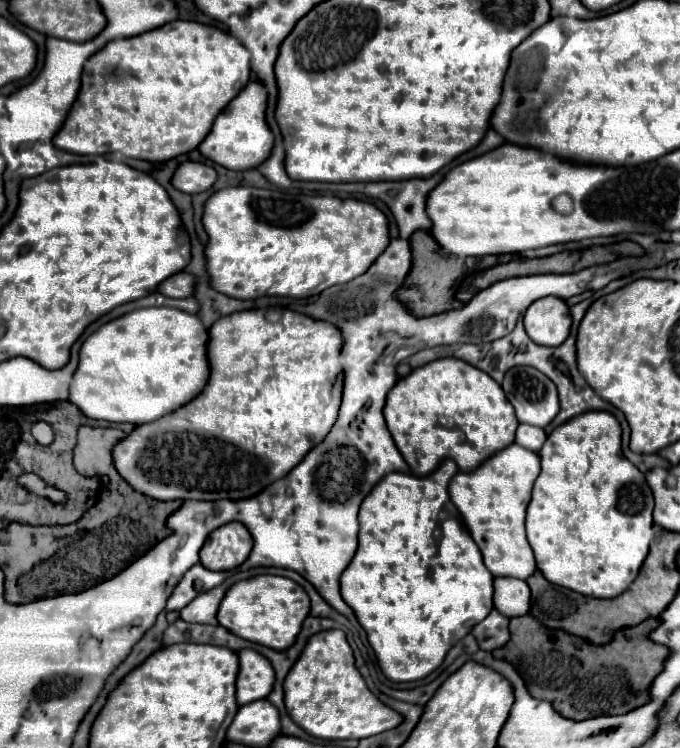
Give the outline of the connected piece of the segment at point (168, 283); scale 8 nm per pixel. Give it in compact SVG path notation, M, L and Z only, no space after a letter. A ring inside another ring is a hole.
M178 272L174 276L168 276L158 286L158 292L168 298L188 298L188 296L192 296L192 286L194 286L194 276L190 276L186 272Z

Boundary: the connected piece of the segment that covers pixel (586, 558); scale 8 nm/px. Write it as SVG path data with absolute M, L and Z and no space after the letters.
M586 412L554 428L540 450L542 472L534 482L526 512L526 536L536 566L556 586L592 598L616 598L636 578L652 540L654 498L644 474L624 458L620 448L620 424L608 412Z

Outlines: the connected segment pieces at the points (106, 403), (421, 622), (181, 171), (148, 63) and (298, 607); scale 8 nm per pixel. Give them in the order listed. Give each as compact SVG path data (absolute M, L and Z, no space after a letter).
M140 308L124 314L86 338L68 400L92 420L152 422L186 404L208 380L206 328L194 314L176 308Z
M444 460L430 476L390 472L360 504L358 550L342 572L340 594L366 630L380 670L394 682L414 682L428 676L442 664L446 652L492 610L494 576L484 566L478 546L468 536L448 496L448 482L456 472L454 460Z
M182 162L172 174L172 186L186 194L196 194L208 190L216 180L216 172L212 166L202 162Z
M174 20L138 36L112 40L84 64L78 98L52 144L72 154L122 152L128 158L164 162L194 150L208 134L216 114L226 108L248 80L250 56L246 48L234 36L214 26Z
M262 574L248 580L240 580L226 590L226 596L222 598L218 610L218 622L224 628L230 628L230 632L234 632L236 636L242 636L244 640L258 642L274 650L284 650L294 644L296 634L300 632L308 612L310 600L302 586L284 576Z

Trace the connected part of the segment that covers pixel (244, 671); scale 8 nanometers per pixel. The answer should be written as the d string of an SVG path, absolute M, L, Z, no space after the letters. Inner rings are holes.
M252 648L238 650L238 658L240 658L240 670L236 678L238 704L244 706L248 702L266 698L274 684L274 670L270 668L270 662Z

